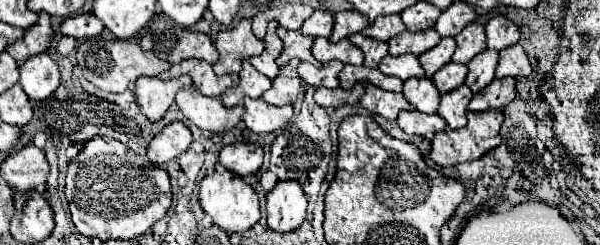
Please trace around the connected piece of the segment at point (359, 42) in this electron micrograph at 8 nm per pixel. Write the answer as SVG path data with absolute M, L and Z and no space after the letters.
M351 34L349 40L363 50L363 54L365 54L363 64L369 68L377 68L377 64L387 56L387 42L379 42L379 40L367 38L363 34Z

